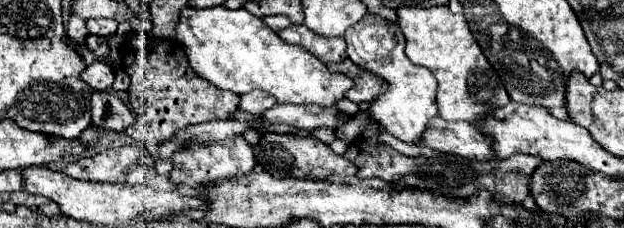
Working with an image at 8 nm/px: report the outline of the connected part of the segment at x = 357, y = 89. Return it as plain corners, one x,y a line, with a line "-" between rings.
348,59
338,65
338,71
348,75
350,79
354,79
354,87
350,91
346,91
346,99
350,99
354,103
372,101
386,89
386,81
384,79
376,77
374,73
370,73
366,69
360,69
358,65
350,63

